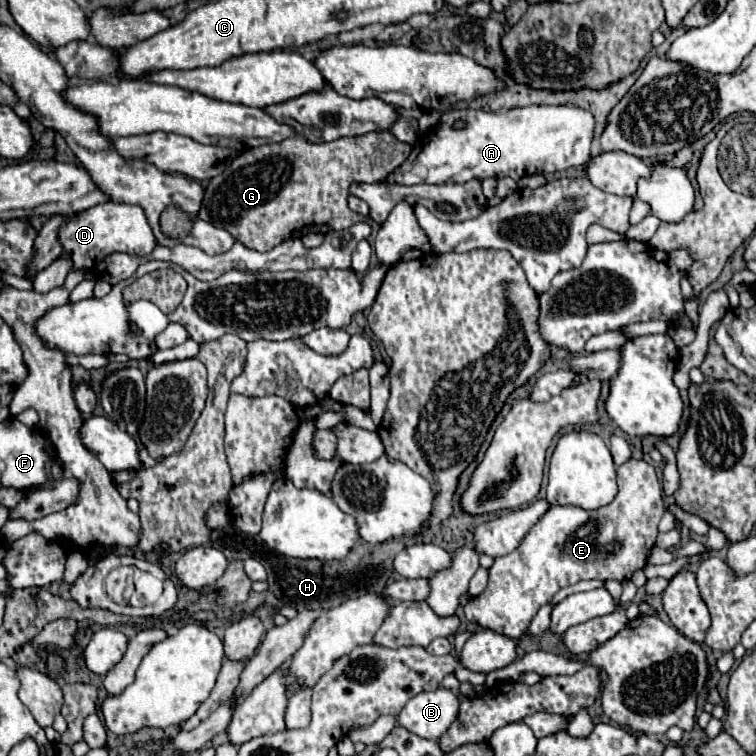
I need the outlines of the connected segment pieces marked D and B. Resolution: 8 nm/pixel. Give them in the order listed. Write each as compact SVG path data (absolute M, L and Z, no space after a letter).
M104 202L92 206L84 212L68 216L58 232L58 242L62 244L62 258L72 256L72 268L92 268L102 260L102 256L110 256L114 252L126 252L134 256L146 256L156 246L148 220L140 206L132 204L114 204Z
M446 688L420 692L402 708L398 724L422 738L438 740L456 720L458 704L460 698Z

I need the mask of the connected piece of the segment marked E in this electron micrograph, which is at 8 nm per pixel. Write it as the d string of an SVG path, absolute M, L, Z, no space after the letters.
M636 458L626 460L616 468L616 480L618 480L618 494L612 500L612 504L606 504L604 508L586 512L584 508L576 508L572 504L552 506L512 554L494 560L486 590L480 596L470 598L468 604L464 606L466 618L482 628L490 628L504 636L518 638L528 630L528 624L532 622L538 608L550 602L560 588L592 578L598 578L602 582L606 580L626 582L636 570L644 568L648 550L654 546L658 536L658 522L666 512L666 506L662 502L662 486L656 478L654 466Z

